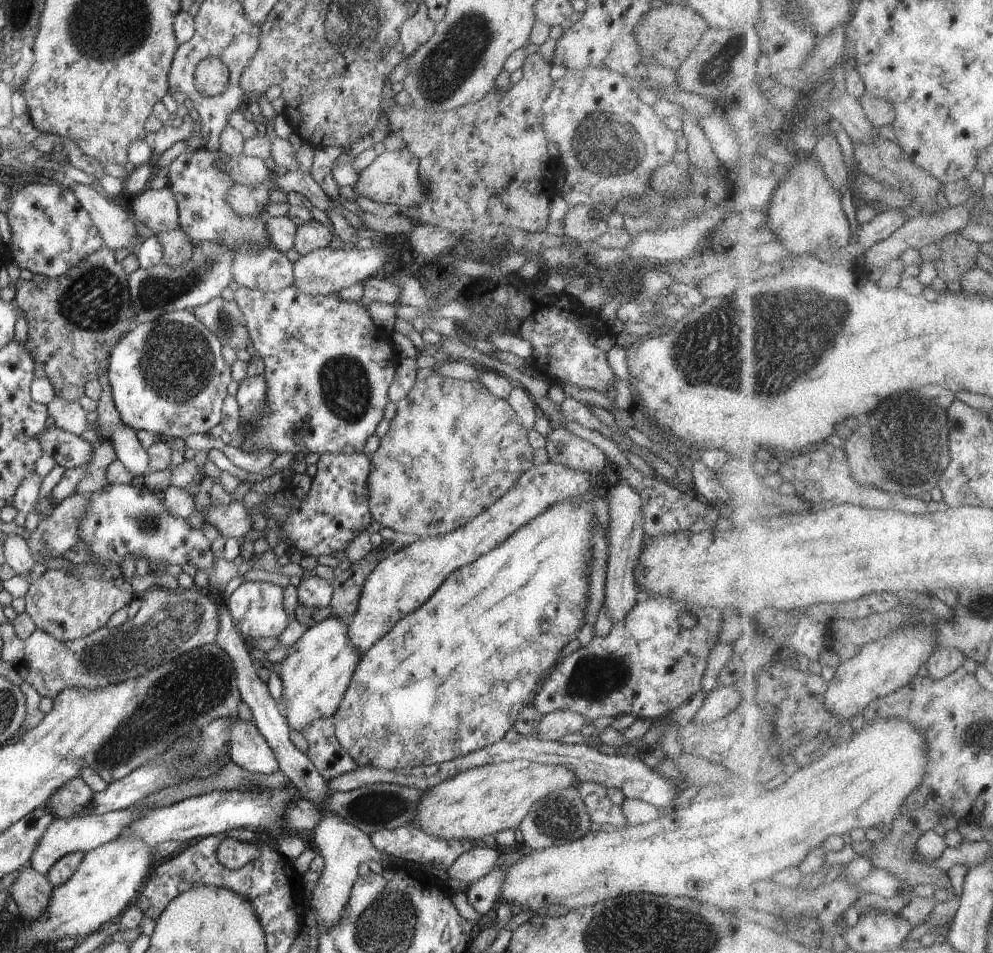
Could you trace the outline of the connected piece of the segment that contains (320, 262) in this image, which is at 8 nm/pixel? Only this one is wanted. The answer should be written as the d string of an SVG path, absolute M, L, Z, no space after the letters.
M384 243L376 248L371 247L367 249L348 249L337 245L316 249L301 256L293 264L292 286L307 295L336 295L342 289L356 283L362 283L368 277L381 276L384 264L391 260L390 258L394 252L395 250L392 247L388 248L388 245Z

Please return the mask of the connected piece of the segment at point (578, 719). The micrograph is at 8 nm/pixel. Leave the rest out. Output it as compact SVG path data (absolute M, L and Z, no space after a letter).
M554 711L541 718L535 736L543 741L556 742L567 734L580 732L580 728L585 725L585 716L570 711Z

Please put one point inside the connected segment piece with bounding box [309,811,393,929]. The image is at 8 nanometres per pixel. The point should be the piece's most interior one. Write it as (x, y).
(344, 847)

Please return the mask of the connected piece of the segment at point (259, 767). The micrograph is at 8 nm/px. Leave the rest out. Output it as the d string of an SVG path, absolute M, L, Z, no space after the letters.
M228 718L229 760L238 764L240 768L258 774L279 773L279 764L256 725L251 721Z

